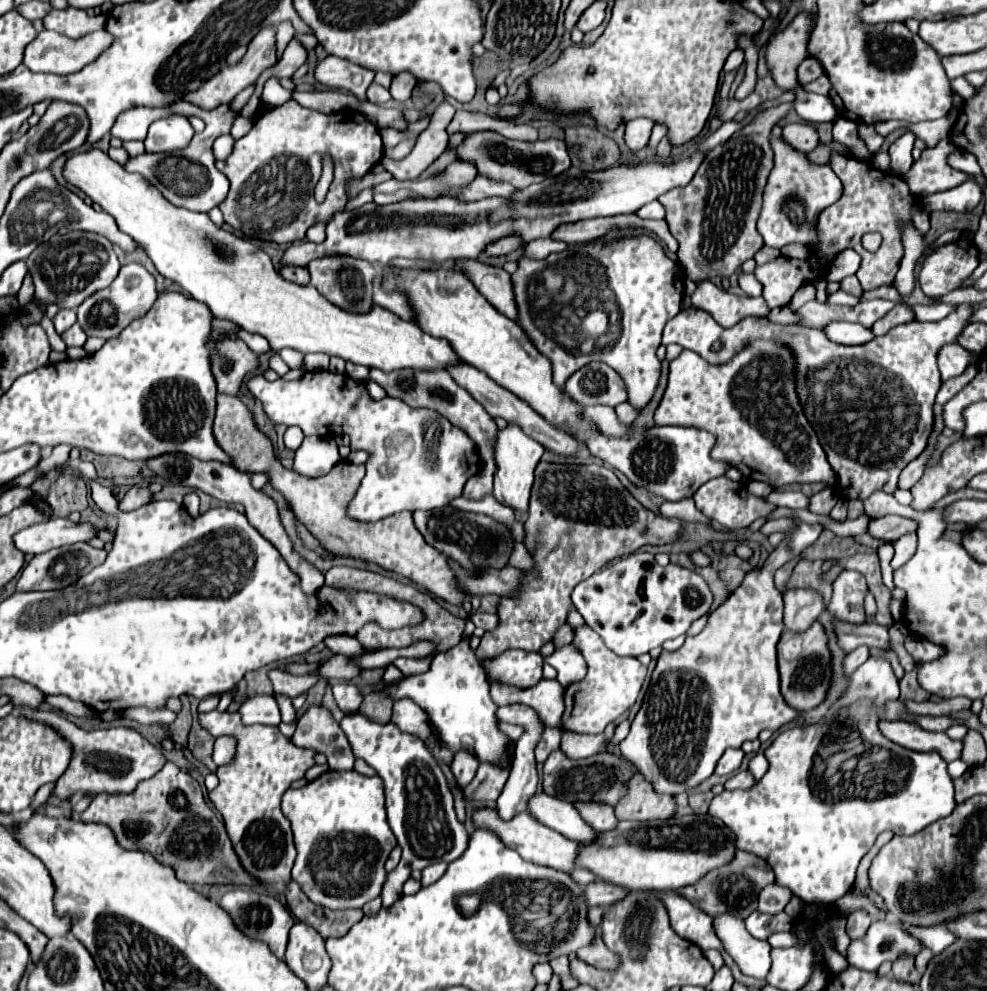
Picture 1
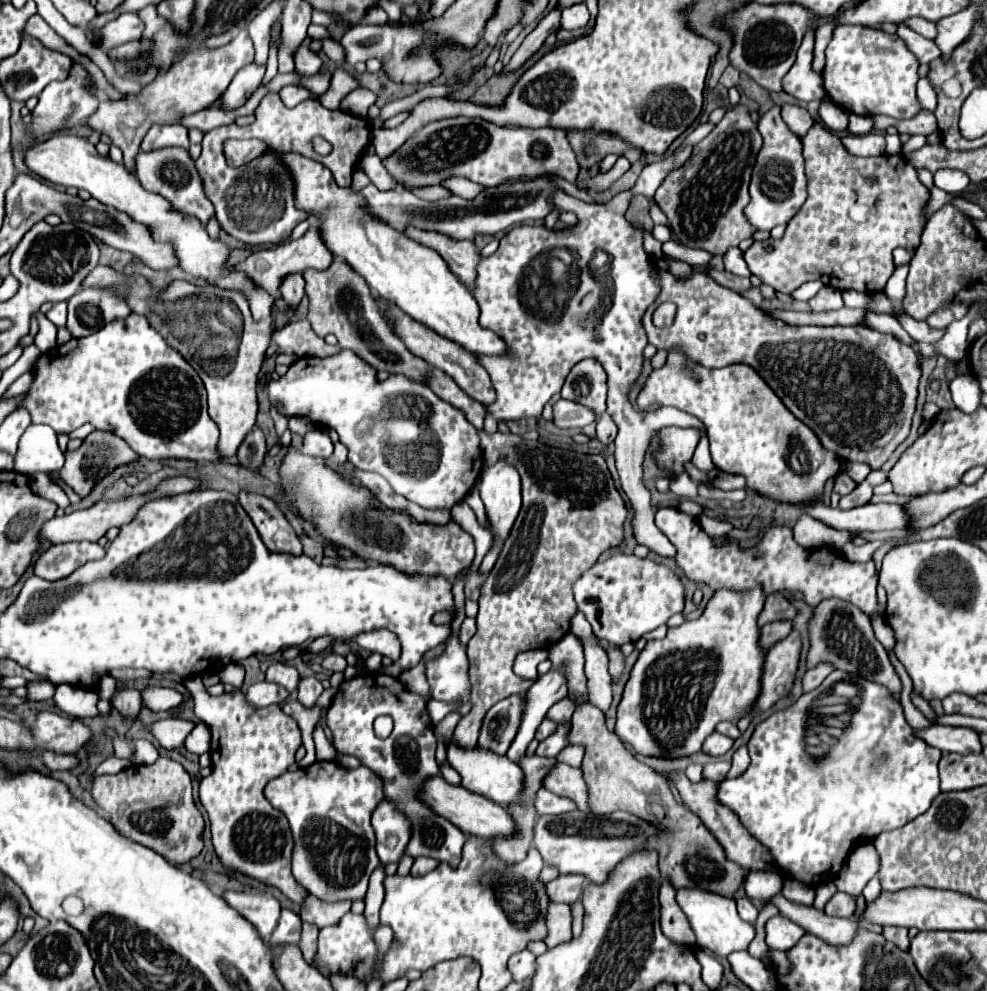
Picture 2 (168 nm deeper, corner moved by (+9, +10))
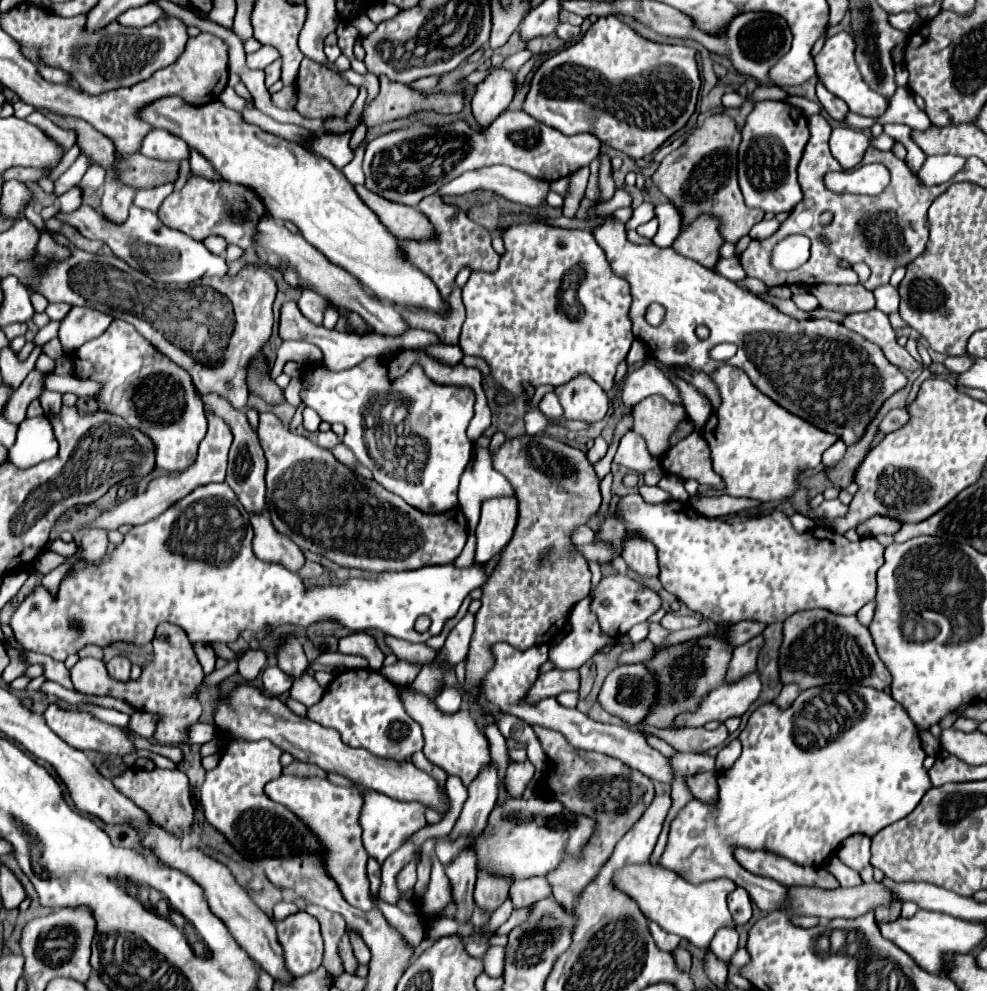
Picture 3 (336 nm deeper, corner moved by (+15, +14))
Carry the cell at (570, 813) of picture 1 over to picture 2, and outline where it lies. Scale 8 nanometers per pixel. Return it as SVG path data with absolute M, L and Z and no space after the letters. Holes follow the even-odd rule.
M450 740L446 746L446 760L462 776L462 786L468 788L470 792L486 796L500 806L520 800L524 776L522 776L520 766L516 762L512 762L508 756L500 756L500 754L480 748L480 746L462 748L460 744L456 744L456 740Z

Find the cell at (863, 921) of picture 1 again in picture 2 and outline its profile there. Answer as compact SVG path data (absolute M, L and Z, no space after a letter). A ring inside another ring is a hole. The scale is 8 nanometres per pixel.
M864 842L856 846L846 862L842 864L838 876L834 878L834 884L838 890L848 892L852 896L860 896L866 882L876 876L880 870L880 856L872 842Z

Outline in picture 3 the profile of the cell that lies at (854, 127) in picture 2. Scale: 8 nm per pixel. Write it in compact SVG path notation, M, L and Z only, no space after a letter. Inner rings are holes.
M908 86L896 88L890 108L880 118L876 118L876 122L882 126L884 124L906 124L912 130L928 130L932 126L926 112L918 110Z

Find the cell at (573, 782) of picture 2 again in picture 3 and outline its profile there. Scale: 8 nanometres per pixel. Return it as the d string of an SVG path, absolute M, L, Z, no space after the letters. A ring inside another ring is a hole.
M522 762L522 764L510 764L508 766L508 772L506 772L506 788L508 788L508 794L518 798L522 796L524 788L526 788L526 782L534 776L536 768L532 762Z

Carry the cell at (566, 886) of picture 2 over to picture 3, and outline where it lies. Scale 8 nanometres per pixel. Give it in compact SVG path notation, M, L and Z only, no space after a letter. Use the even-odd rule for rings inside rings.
M528 878L528 880L518 880L510 888L510 898L516 908L534 904L538 900L550 898L552 896L552 886L548 884L548 878Z

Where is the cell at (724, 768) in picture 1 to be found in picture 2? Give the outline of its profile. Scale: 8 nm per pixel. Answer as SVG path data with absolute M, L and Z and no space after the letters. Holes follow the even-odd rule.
M714 732L714 734L710 734L710 736L704 740L702 752L710 754L710 756L722 756L722 754L726 754L726 752L732 748L732 742L734 742L732 738Z

